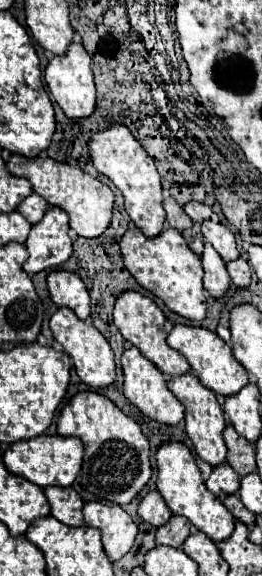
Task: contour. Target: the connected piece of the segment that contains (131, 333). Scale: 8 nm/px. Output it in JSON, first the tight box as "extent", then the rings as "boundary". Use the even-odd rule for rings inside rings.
{"extent":[113,290,189,376],"boundary":[[[127,290],[123,292],[113,308],[113,320],[115,326],[119,328],[119,332],[123,334],[125,340],[129,340],[135,348],[139,348],[139,352],[149,358],[151,362],[157,364],[157,368],[167,374],[167,376],[179,376],[189,372],[189,362],[177,352],[173,350],[165,338],[167,338],[167,330],[165,330],[165,314],[161,312],[161,308],[147,296],[143,296],[141,292],[135,290]]]}

